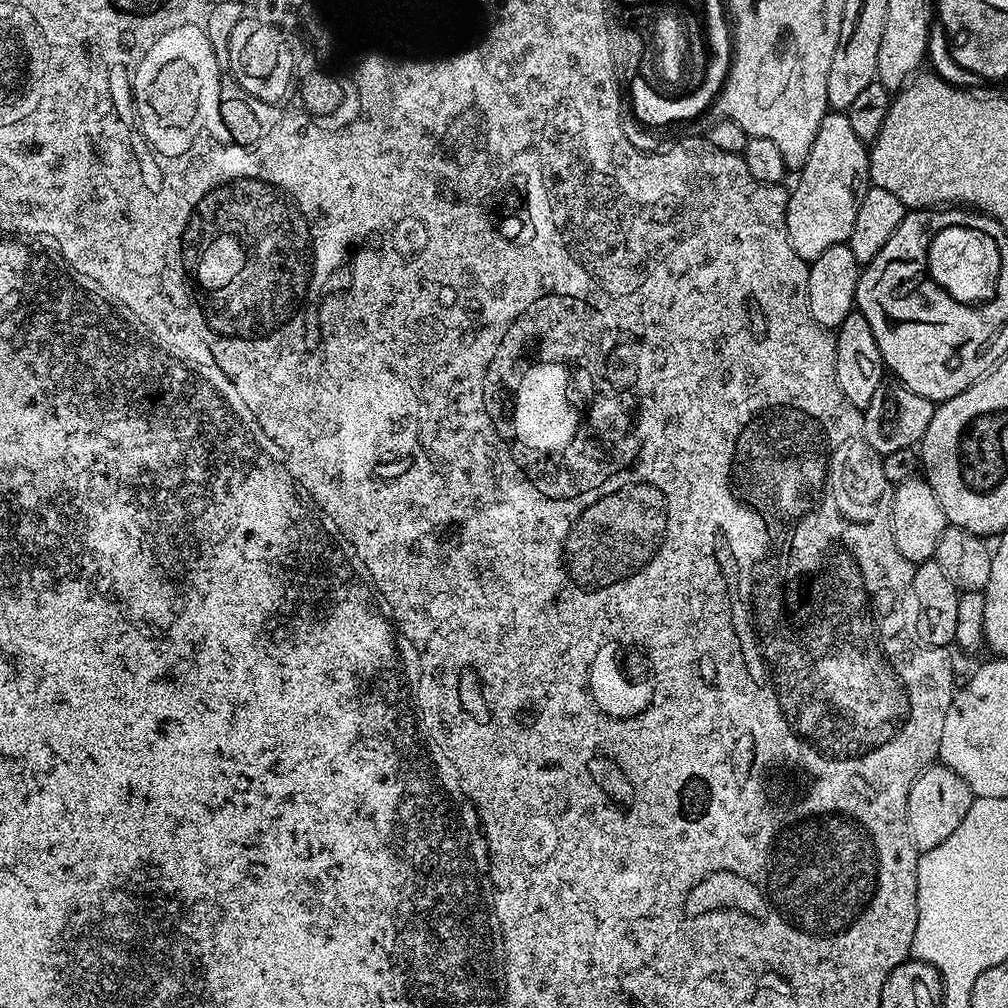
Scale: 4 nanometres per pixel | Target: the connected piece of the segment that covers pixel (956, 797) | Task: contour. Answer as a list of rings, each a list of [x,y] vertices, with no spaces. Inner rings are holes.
[[[933,762],[920,773],[908,795],[908,836],[916,847],[917,853],[934,850],[941,842],[946,842],[954,830],[966,818],[966,810],[970,810],[973,802],[970,786],[954,774],[944,764]]]

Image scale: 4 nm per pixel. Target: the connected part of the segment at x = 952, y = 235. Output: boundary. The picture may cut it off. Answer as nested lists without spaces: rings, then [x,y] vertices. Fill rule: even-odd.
[[[950,222],[942,228],[936,228],[934,234],[930,236],[926,248],[924,250],[924,262],[922,264],[922,280],[914,280],[914,284],[920,288],[920,284],[928,284],[928,286],[940,286],[942,282],[960,298],[964,298],[966,306],[988,306],[996,300],[998,294],[998,282],[1000,282],[1000,270],[1002,270],[1002,262],[1004,258],[992,258],[990,262],[980,262],[978,256],[970,254],[970,246],[964,248],[966,242],[966,224],[968,222]],[[964,250],[968,250],[968,254],[964,254]]]

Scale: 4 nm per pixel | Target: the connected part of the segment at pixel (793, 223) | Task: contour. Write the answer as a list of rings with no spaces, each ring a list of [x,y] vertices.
[[[828,111],[822,118],[822,126],[818,126],[818,134],[814,138],[814,146],[810,146],[810,158],[806,158],[803,168],[799,169],[796,185],[791,185],[786,206],[786,230],[790,238],[790,246],[798,254],[798,258],[806,261],[817,260],[830,246],[846,244],[854,230],[854,218],[858,218],[860,199],[870,186],[868,178],[869,145],[854,134],[850,126],[850,118],[843,112]]]

